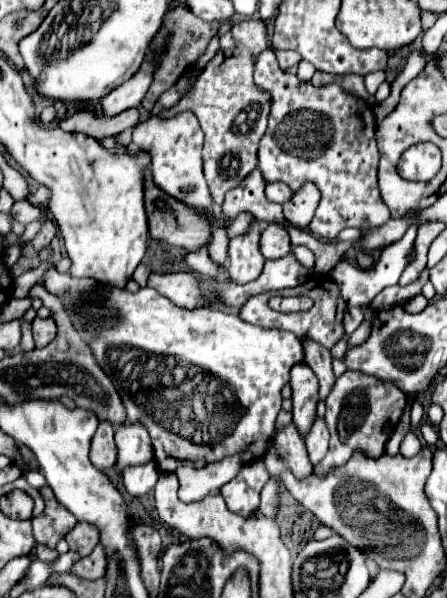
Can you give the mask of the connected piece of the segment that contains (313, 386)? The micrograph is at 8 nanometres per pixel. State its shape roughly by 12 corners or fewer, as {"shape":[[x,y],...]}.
{"shape":[[305,362],[291,370],[293,422],[305,434],[315,420],[319,380]]}

